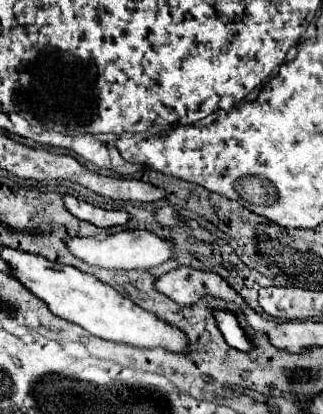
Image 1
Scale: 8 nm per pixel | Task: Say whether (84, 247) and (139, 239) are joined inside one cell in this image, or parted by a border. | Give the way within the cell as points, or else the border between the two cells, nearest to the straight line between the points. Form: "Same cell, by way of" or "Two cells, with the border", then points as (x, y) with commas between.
Same cell, by way of (112, 253)

